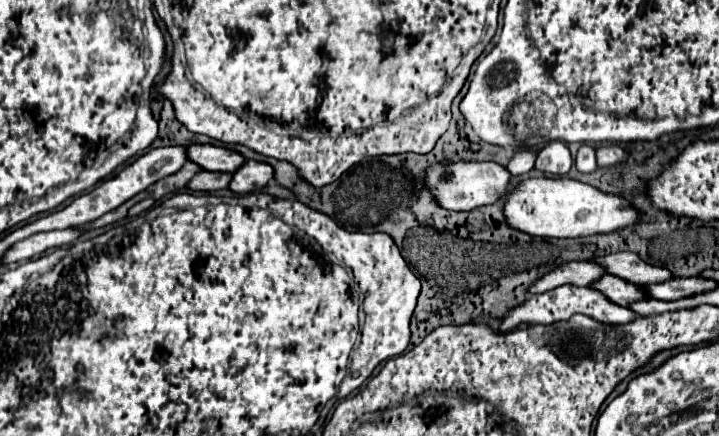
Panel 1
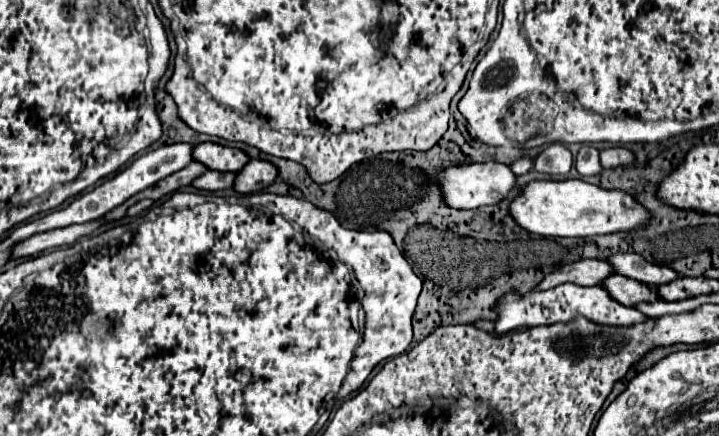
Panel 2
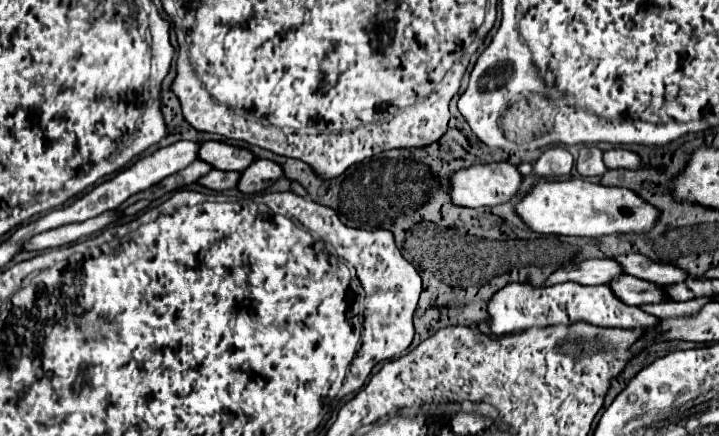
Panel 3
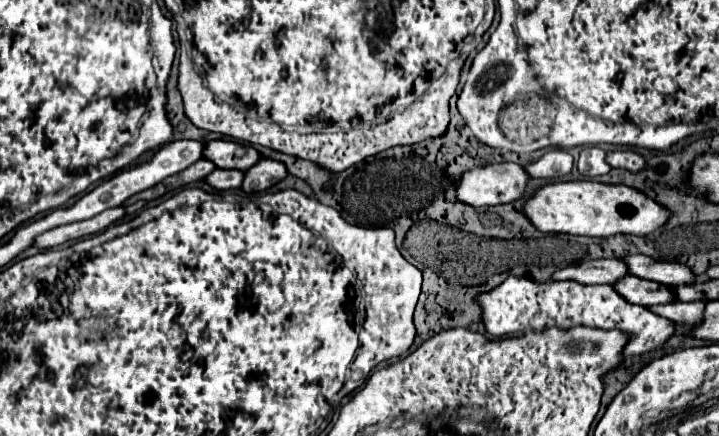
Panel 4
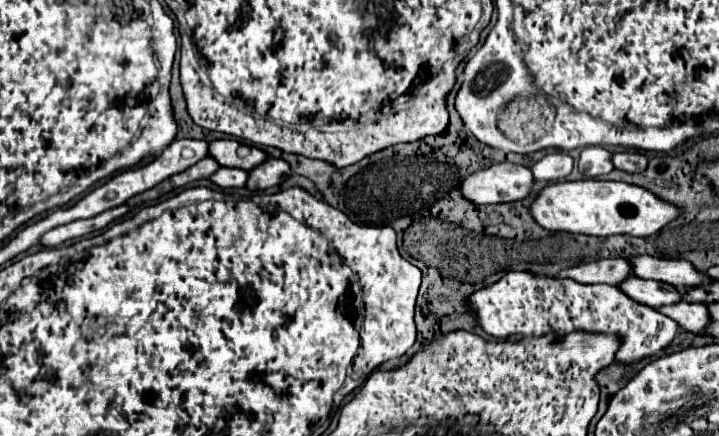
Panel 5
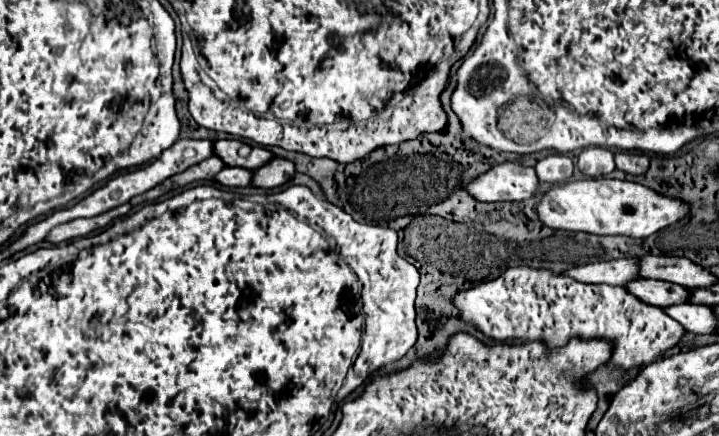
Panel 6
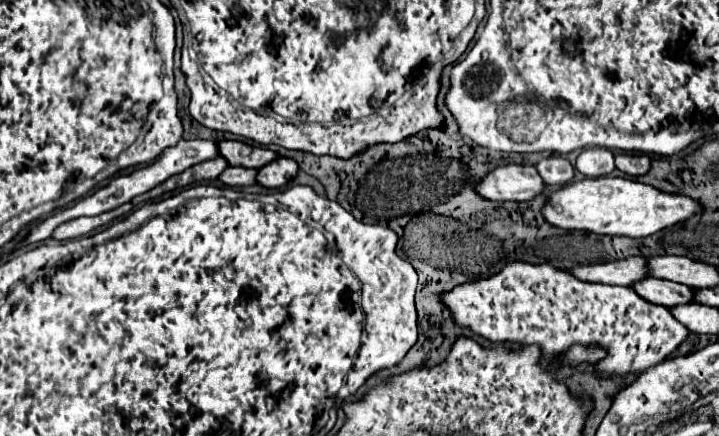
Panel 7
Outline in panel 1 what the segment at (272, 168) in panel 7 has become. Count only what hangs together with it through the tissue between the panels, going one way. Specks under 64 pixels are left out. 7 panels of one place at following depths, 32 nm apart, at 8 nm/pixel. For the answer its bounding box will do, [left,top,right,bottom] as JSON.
[228,160,274,194]

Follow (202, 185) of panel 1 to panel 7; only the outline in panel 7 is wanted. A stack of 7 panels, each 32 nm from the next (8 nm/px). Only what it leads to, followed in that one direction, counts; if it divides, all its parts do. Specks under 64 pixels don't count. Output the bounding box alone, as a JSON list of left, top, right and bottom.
[218,166,256,186]

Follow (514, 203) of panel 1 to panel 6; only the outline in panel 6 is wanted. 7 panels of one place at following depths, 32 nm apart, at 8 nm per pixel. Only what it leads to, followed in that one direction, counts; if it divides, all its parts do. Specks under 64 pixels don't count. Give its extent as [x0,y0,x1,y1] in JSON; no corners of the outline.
[534,178,690,238]

